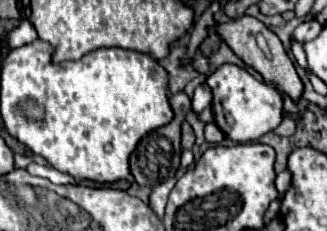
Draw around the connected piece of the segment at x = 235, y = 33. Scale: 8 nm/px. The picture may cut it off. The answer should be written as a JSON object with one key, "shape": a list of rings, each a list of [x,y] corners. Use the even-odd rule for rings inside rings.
{"shape":[[[241,16],[235,20],[229,20],[227,24],[215,24],[209,28],[209,32],[217,32],[221,36],[221,40],[251,68],[255,68],[265,82],[275,82],[279,84],[279,90],[289,94],[293,100],[297,100],[303,92],[303,82],[299,80],[293,62],[289,60],[281,40],[265,26],[261,24],[257,18],[251,16]]]}

